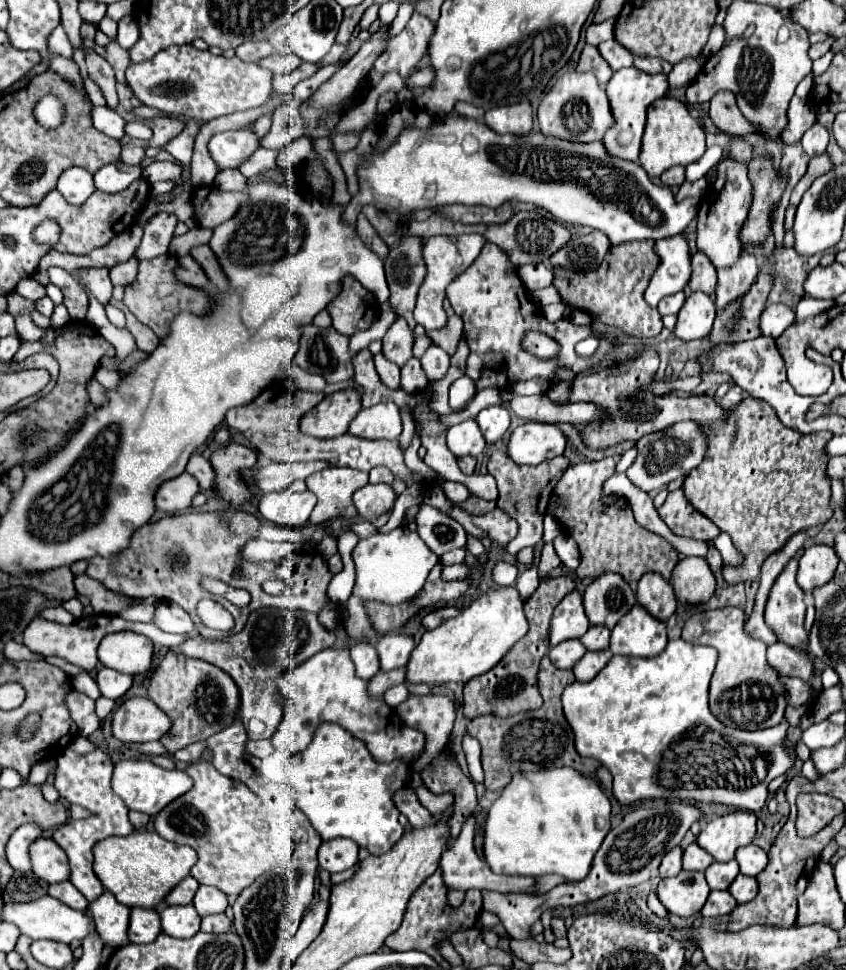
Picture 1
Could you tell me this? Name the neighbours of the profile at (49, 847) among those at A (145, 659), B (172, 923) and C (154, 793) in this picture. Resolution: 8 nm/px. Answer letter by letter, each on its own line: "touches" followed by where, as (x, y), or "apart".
A: apart
B: apart
C: apart

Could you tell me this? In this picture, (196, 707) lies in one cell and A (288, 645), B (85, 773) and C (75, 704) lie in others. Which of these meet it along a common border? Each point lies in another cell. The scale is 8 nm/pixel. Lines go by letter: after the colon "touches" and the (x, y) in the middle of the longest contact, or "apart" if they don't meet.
A: touches (219, 668)
B: apart
C: apart

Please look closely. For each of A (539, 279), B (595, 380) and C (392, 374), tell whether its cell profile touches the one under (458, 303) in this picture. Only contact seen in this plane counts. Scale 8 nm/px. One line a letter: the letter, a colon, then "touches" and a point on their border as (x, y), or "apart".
A: touches (521, 281)
B: touches (584, 371)
C: apart

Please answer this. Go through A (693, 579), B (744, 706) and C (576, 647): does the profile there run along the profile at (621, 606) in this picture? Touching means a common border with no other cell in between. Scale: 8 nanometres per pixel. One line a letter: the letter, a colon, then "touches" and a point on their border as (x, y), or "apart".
A: apart
B: apart
C: apart

